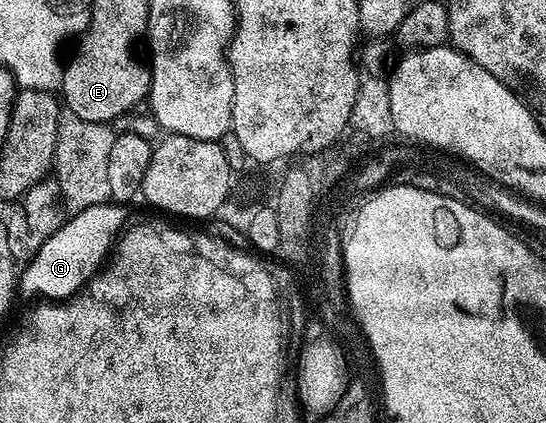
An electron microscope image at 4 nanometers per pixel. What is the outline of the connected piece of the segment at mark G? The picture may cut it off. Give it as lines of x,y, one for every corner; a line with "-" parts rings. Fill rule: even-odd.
114,201
88,206
66,225
59,227
39,251
25,264
18,277
18,289
23,297
62,301
71,298
103,266
121,229
125,226
128,209

